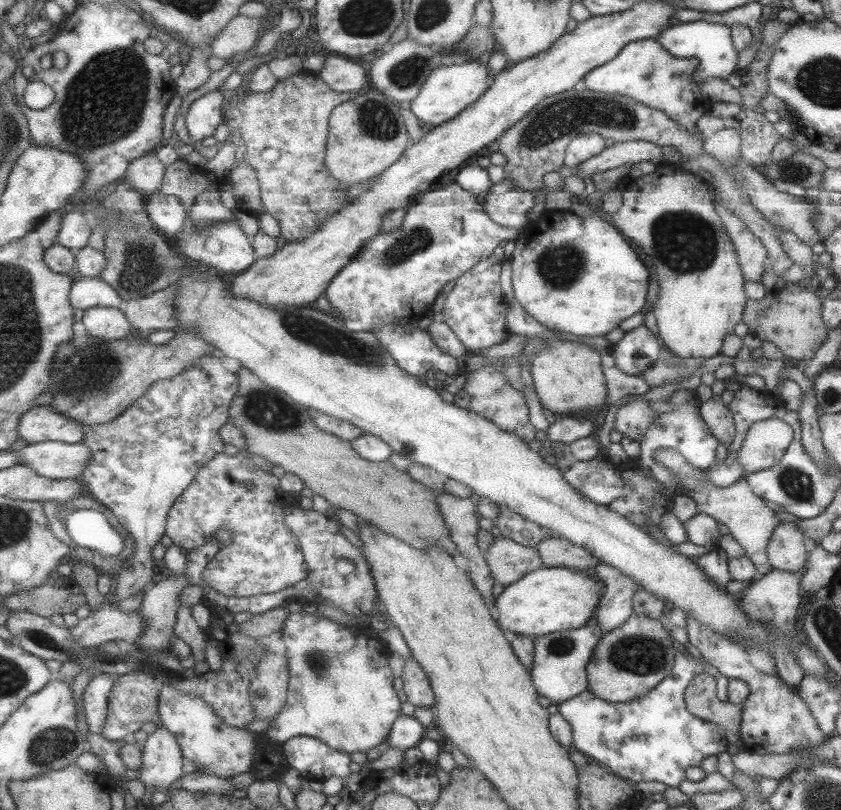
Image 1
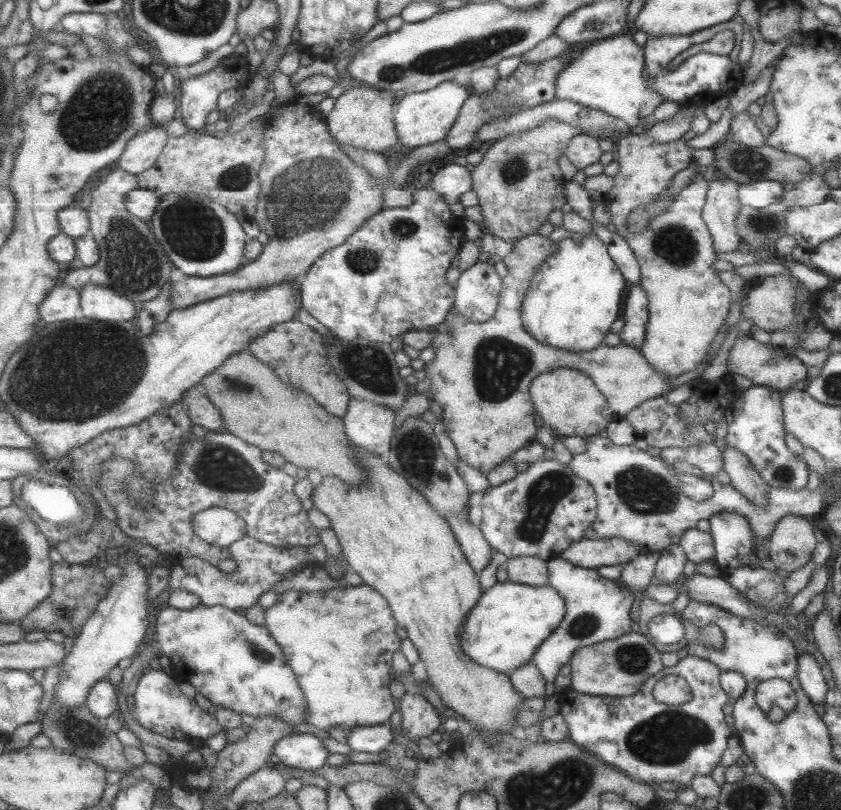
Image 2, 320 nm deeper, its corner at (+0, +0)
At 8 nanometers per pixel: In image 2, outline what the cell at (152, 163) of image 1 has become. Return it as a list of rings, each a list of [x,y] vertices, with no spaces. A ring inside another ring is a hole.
[[[161,125],[141,132],[128,142],[118,166],[136,175],[149,170],[158,161],[170,138],[167,128]]]

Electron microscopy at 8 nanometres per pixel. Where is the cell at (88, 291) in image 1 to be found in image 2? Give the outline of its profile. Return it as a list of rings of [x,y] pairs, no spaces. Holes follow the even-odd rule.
[[[57,284],[40,306],[40,315],[46,323],[65,322],[84,316],[79,288]]]

